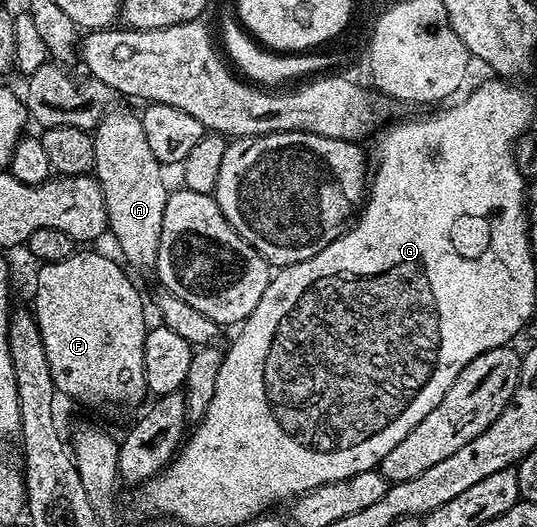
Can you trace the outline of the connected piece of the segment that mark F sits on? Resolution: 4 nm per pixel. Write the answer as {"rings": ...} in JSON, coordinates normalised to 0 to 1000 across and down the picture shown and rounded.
{"rings":[[[140,476],[125,491],[110,491],[110,499],[82,499],[69,518],[69,550],[61,556],[58,584],[69,603],[69,619],[80,636],[80,666],[88,666],[88,689],[95,696],[99,736],[108,748],[123,746],[143,761],[160,761],[166,769],[248,769],[263,751],[272,751],[270,706],[266,704],[266,651],[274,630],[270,617],[270,579],[263,573],[263,556],[248,543],[235,512],[216,503],[203,488],[188,480],[151,480]]]}

